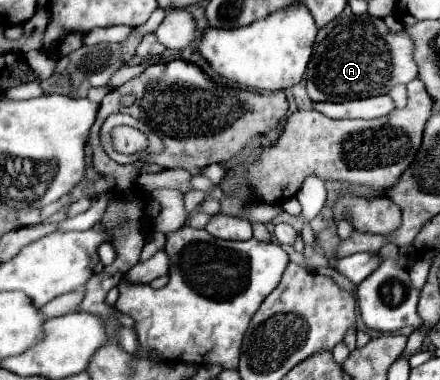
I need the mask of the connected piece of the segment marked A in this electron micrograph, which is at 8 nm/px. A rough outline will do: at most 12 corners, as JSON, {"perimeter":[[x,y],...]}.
{"perimeter":[[378,17],[340,19],[306,75],[316,103],[418,77],[414,41]]}

